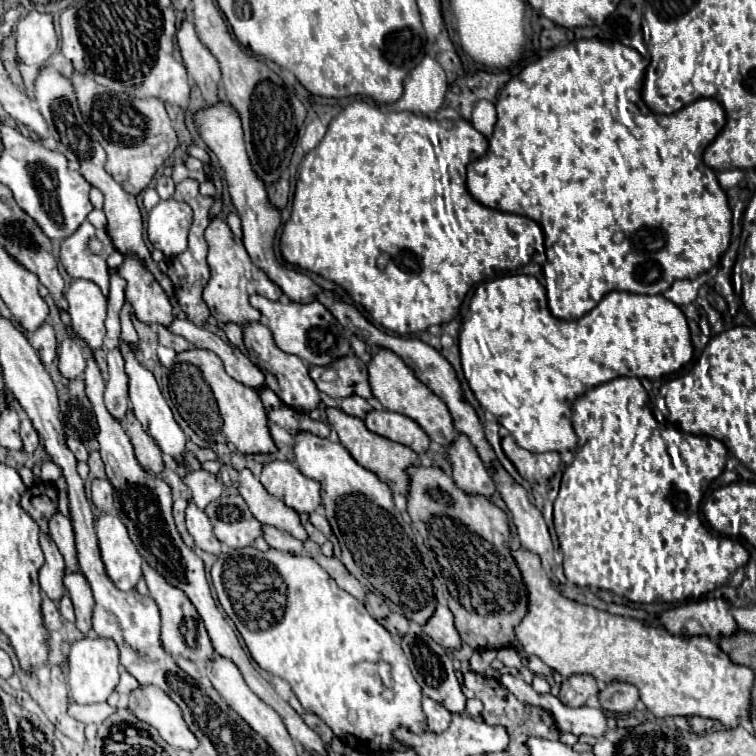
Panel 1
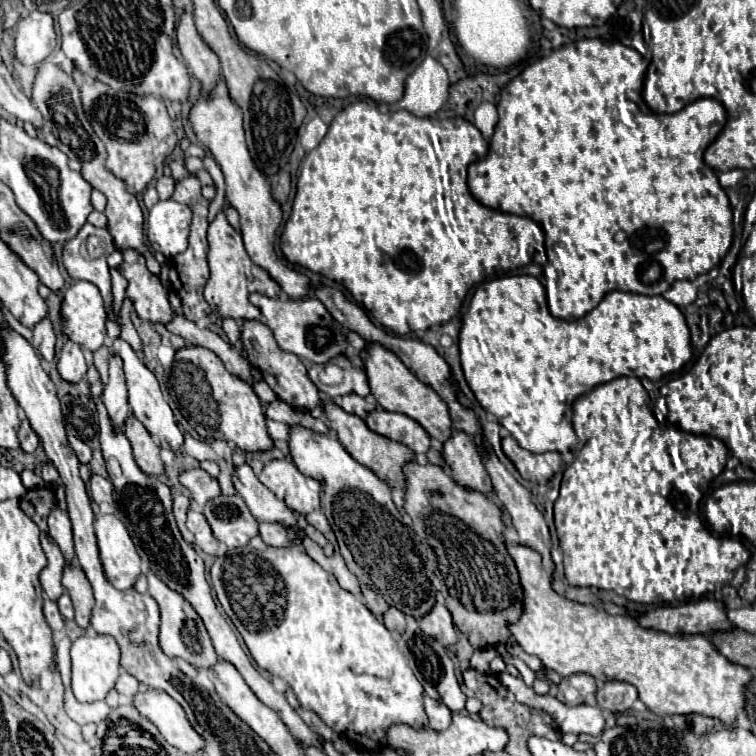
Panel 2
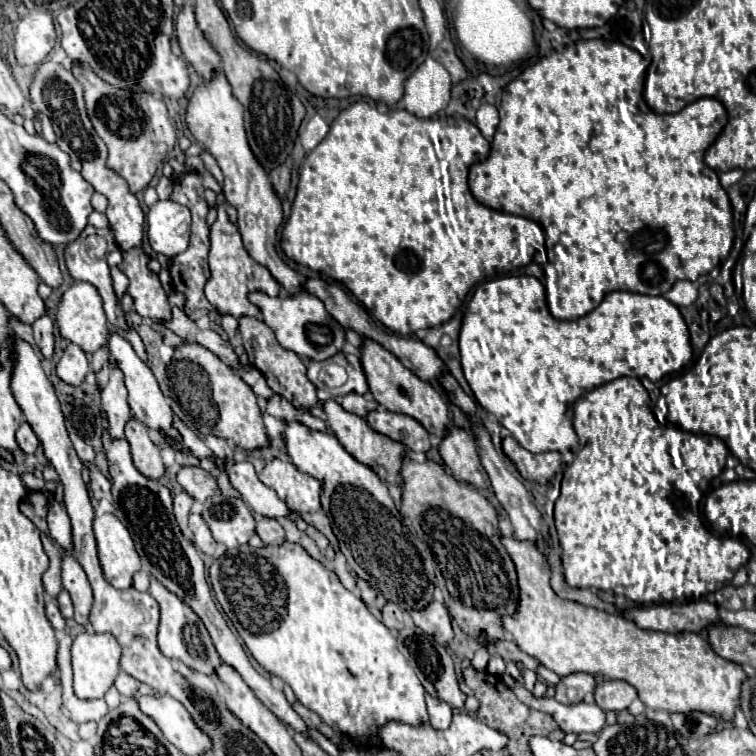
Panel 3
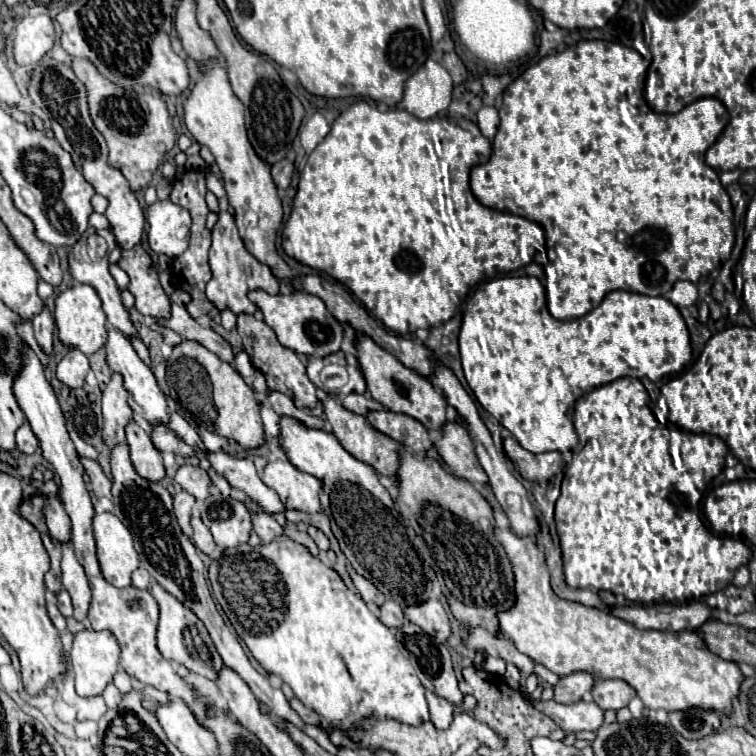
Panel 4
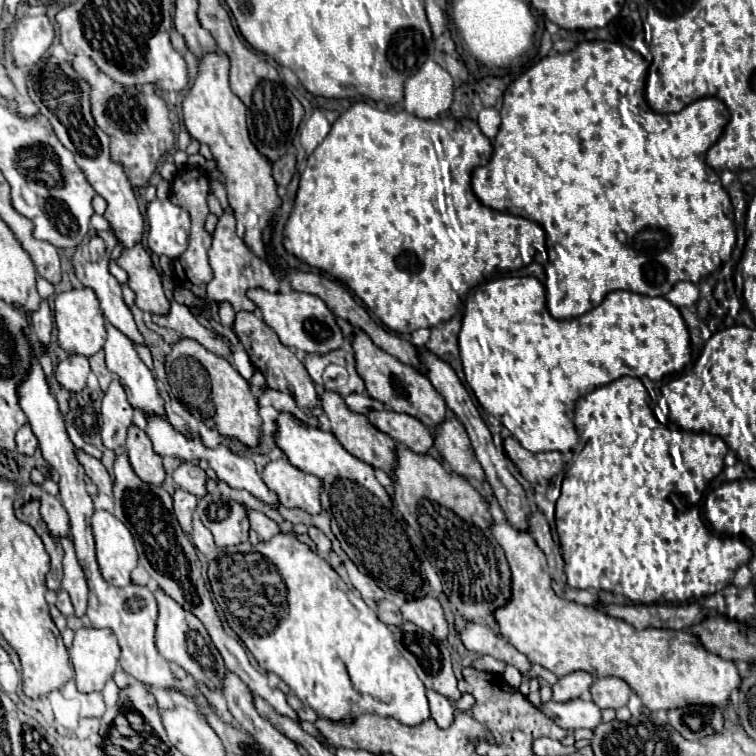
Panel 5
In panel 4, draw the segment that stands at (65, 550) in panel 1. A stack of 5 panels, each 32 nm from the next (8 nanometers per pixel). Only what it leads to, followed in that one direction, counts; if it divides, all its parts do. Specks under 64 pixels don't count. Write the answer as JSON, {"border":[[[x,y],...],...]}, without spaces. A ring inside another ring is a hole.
{"border":[[[42,494],[46,504],[44,504],[44,514],[46,514],[46,524],[50,530],[50,536],[56,538],[58,542],[70,542],[70,518],[62,506],[62,502],[58,502],[58,498],[54,496],[46,496]]]}

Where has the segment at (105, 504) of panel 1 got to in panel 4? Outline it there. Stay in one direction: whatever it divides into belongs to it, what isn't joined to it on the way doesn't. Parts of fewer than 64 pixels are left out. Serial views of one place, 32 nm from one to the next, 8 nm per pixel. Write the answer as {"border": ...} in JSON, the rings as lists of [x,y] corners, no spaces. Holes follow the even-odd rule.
{"border":[[[80,458],[82,464],[84,464],[84,470],[88,472],[90,476],[90,482],[92,482],[92,488],[94,488],[94,496],[100,498],[100,496],[106,496],[106,498],[112,498],[110,494],[110,488],[112,488],[112,482],[110,478],[102,472],[100,464],[96,460],[88,460],[88,458]]]}

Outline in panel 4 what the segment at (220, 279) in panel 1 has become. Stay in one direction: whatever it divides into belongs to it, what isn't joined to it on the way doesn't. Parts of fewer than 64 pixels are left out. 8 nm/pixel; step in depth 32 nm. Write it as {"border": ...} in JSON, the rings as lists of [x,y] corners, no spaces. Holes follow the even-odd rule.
{"border":[[[205,172],[206,187],[213,192],[219,201],[218,222],[212,228],[212,248],[210,248],[210,270],[212,278],[206,284],[206,298],[218,308],[218,310],[232,310],[236,316],[240,312],[244,314],[256,314],[256,306],[252,303],[246,294],[250,290],[264,290],[268,294],[278,294],[280,282],[274,278],[270,268],[266,264],[260,264],[246,248],[242,238],[238,236],[234,218],[228,214],[229,203],[226,198],[226,191],[222,180],[218,179],[212,172]]]}

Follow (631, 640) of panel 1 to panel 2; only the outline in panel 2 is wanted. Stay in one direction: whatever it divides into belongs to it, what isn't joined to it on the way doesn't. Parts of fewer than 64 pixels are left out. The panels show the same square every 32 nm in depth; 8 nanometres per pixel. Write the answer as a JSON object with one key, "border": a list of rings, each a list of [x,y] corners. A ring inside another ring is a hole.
{"border":[[[508,544],[508,552],[516,562],[520,572],[520,582],[524,588],[524,614],[518,624],[510,626],[512,636],[522,646],[526,654],[534,654],[542,660],[548,670],[558,672],[562,678],[584,672],[594,676],[600,682],[622,680],[638,688],[640,700],[646,704],[650,712],[656,716],[672,716],[672,714],[702,714],[712,716],[724,722],[726,726],[736,724],[736,716],[744,712],[746,706],[746,686],[752,680],[748,668],[730,662],[726,656],[720,656],[716,648],[712,648],[712,640],[702,634],[668,634],[654,628],[642,628],[632,616],[612,616],[594,606],[584,606],[572,600],[562,598],[550,586],[550,576],[542,566],[542,556],[528,546]]]}

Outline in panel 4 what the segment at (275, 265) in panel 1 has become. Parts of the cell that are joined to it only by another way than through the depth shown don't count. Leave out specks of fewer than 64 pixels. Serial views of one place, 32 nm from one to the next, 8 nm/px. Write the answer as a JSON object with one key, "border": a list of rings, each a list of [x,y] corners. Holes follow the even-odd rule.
{"border":[[[212,62],[204,72],[204,76],[200,78],[200,82],[194,86],[192,94],[184,104],[184,122],[190,134],[196,138],[196,142],[200,146],[210,148],[212,156],[216,158],[222,170],[226,198],[230,206],[236,210],[236,226],[248,252],[258,262],[266,264],[280,282],[292,284],[294,274],[290,266],[276,254],[274,248],[276,230],[282,222],[282,204],[276,186],[272,182],[270,168],[256,156],[256,152],[248,142],[244,126],[244,104],[236,100],[230,88],[224,62]]]}

